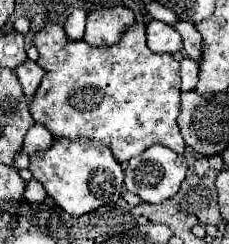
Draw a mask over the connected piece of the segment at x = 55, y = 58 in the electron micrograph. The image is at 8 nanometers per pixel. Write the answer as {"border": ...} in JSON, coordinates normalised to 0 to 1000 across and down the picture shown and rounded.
{"border":[[[620,90],[541,123],[524,172],[498,189],[410,197],[367,164],[297,164],[271,98],[210,98],[148,148],[148,189],[175,213],[157,262],[192,287],[192,320],[148,402],[131,410],[131,467],[157,500],[192,508],[236,557],[341,566],[376,557],[472,598],[515,664],[603,639],[664,590],[751,607],[803,631],[803,574],[786,557],[769,475],[786,459],[786,262],[742,221],[681,221],[638,189],[638,107]]]}

